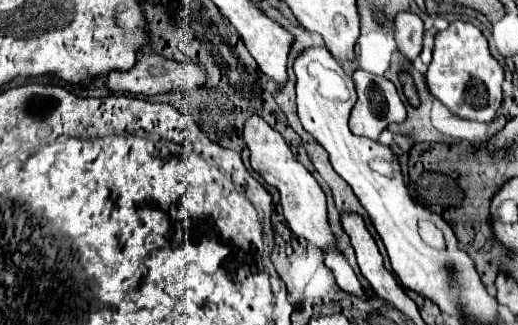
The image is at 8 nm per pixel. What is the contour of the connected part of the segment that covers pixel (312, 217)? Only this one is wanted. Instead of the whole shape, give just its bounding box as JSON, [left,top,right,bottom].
[243,115,371,301]

